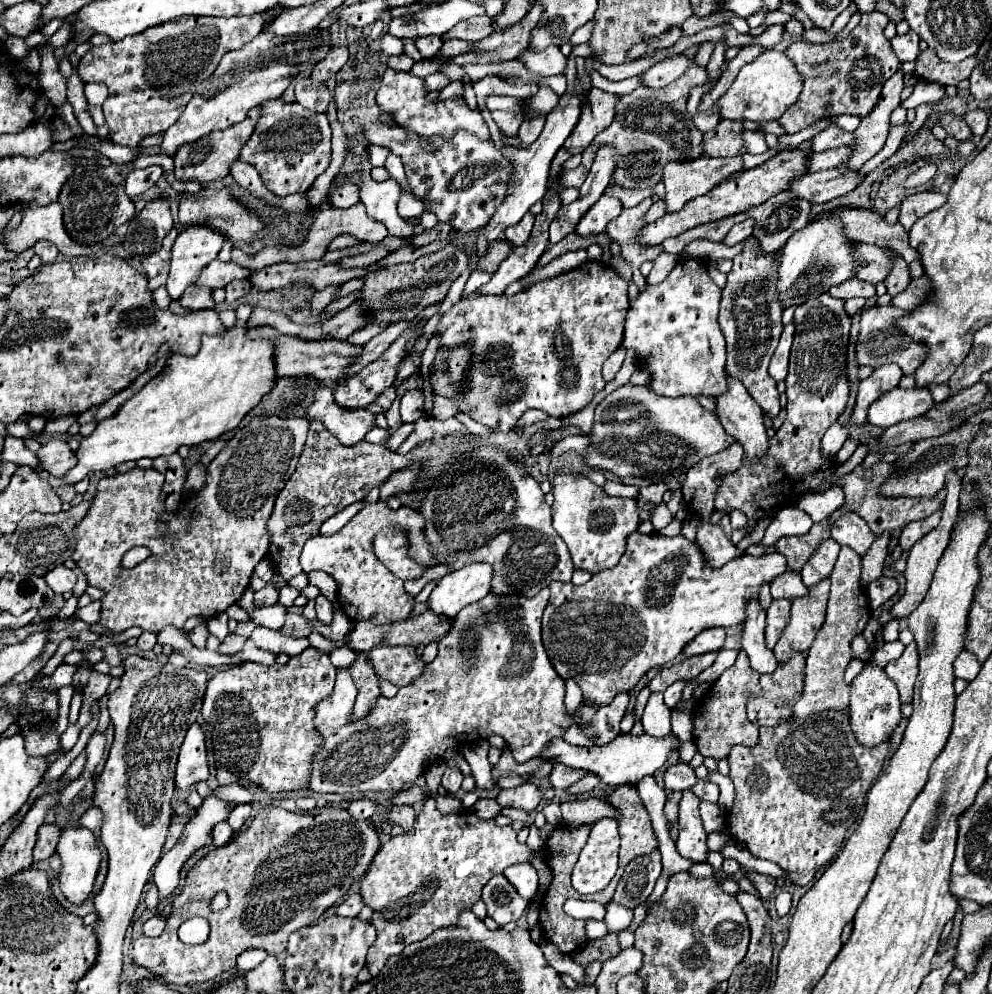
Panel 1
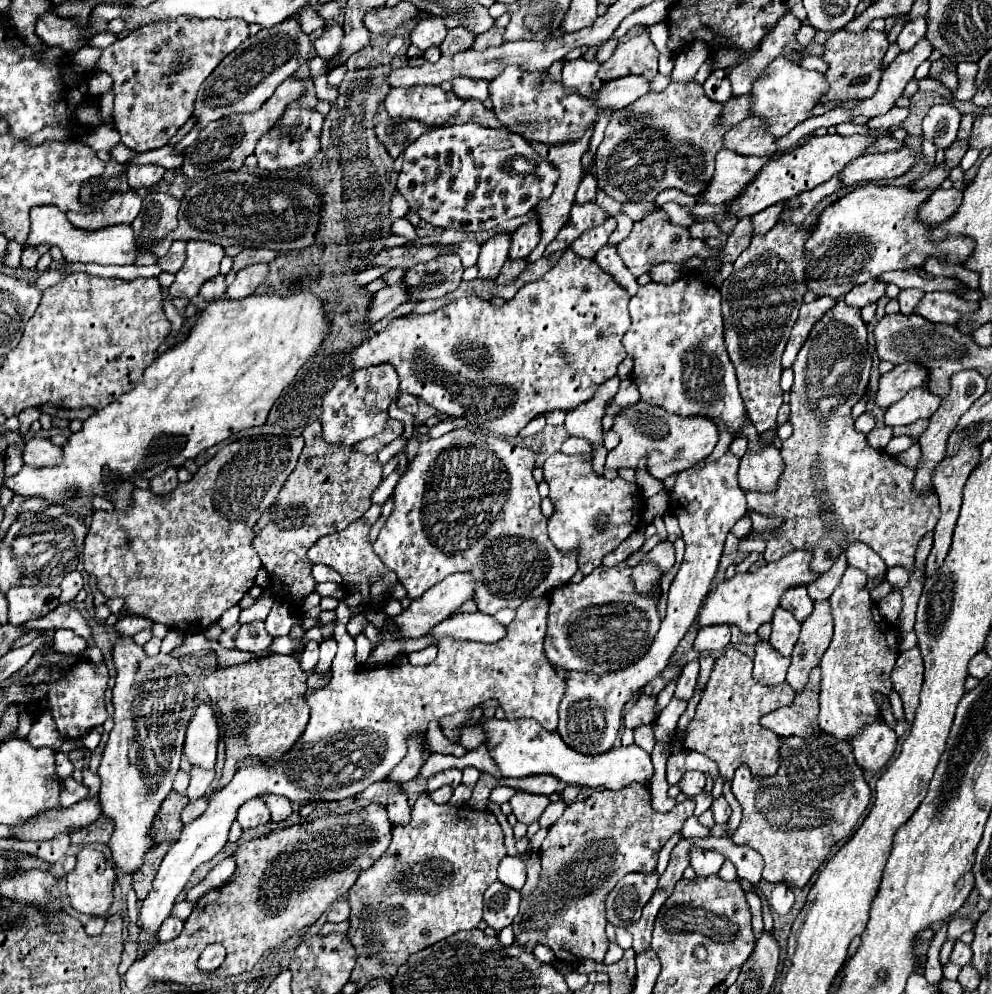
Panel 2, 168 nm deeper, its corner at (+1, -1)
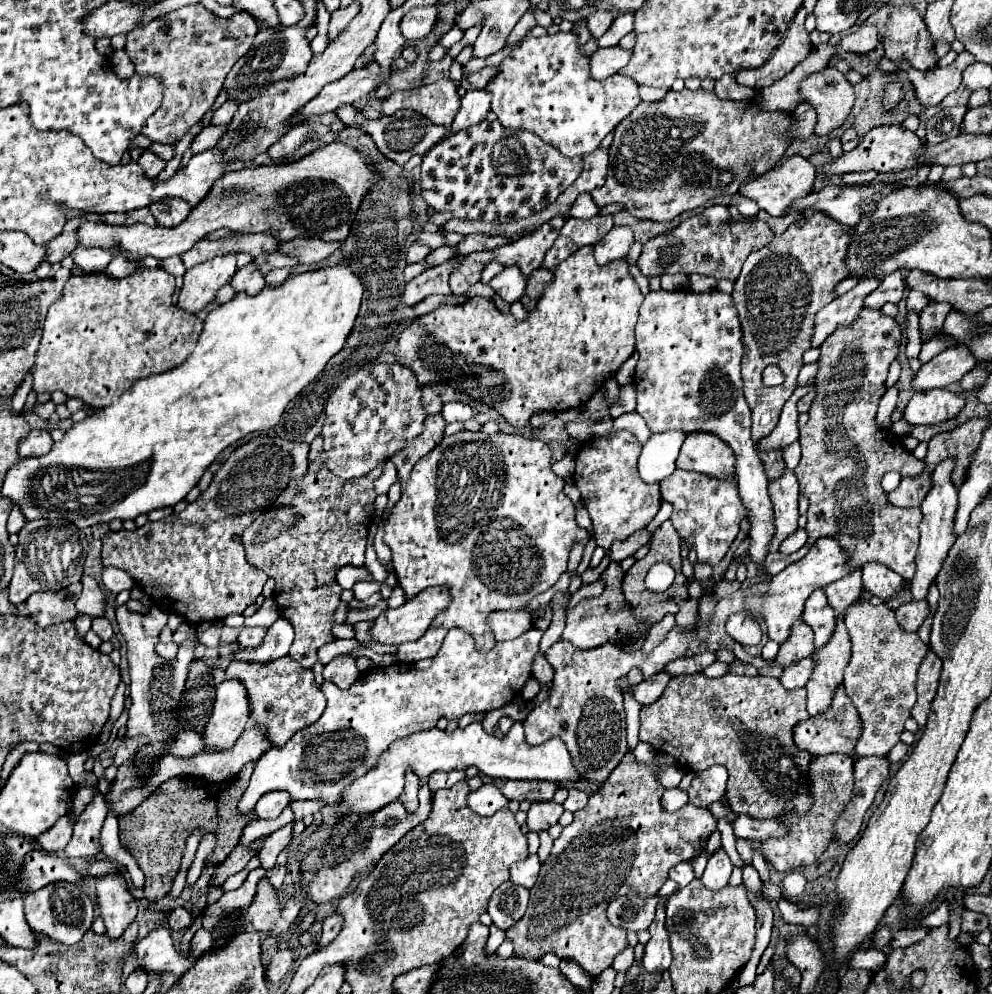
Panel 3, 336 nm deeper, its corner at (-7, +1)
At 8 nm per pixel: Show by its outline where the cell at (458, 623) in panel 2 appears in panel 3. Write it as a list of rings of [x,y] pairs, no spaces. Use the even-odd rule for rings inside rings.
[[[496,611],[488,617],[488,623],[492,625],[496,641],[516,639],[534,625],[532,613],[528,611]]]

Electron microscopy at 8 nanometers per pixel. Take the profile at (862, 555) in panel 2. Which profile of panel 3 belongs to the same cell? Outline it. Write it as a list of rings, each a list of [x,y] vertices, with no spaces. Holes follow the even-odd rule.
[[[876,561],[862,567],[862,579],[870,595],[880,597],[882,601],[896,597],[896,591],[904,585],[904,579],[898,573],[890,571],[886,565],[880,565]]]

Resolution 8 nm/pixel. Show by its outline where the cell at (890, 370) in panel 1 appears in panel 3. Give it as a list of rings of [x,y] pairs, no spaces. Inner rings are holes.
[[[966,345],[946,349],[920,367],[920,371],[914,375],[914,389],[928,391],[948,387],[950,383],[960,381],[960,377],[964,377],[972,365],[976,365],[976,359]]]

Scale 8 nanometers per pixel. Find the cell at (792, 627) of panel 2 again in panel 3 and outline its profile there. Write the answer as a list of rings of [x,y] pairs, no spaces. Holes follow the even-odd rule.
[[[798,621],[792,627],[790,637],[780,645],[776,661],[786,669],[788,665],[792,665],[792,663],[796,663],[800,659],[810,657],[814,653],[814,649],[816,647],[812,643],[812,629],[804,621]]]

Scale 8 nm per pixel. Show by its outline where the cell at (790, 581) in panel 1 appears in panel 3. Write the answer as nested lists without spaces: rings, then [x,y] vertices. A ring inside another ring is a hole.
[[[822,589],[814,591],[810,599],[806,601],[804,609],[804,621],[814,631],[814,645],[824,647],[828,643],[828,637],[832,637],[832,629],[836,627],[836,611],[830,609],[826,595]]]

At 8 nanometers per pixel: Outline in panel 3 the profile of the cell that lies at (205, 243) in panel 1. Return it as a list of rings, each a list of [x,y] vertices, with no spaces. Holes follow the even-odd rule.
[[[236,255],[214,257],[188,269],[184,275],[178,307],[184,313],[198,315],[216,299],[218,289],[232,279],[232,273],[236,273]]]

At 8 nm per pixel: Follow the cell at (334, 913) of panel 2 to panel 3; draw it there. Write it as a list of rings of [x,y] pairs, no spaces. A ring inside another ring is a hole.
[[[338,913],[326,917],[322,923],[322,937],[318,939],[318,945],[326,947],[328,943],[332,943],[334,937],[340,933],[340,929],[342,929],[342,917]]]

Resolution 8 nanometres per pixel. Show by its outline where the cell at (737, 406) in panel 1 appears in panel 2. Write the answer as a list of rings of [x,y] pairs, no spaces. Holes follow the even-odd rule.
[[[744,417],[744,427],[740,427],[740,437],[748,439],[748,451],[740,459],[738,481],[744,491],[772,491],[784,469],[780,451],[770,443],[764,443],[756,427]]]

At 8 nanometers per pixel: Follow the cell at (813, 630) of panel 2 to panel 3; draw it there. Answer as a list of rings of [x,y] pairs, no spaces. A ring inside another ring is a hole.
[[[838,617],[834,635],[830,643],[822,649],[816,649],[812,659],[816,667],[806,685],[808,691],[808,713],[814,717],[816,713],[824,713],[828,705],[832,705],[832,693],[836,693],[836,685],[844,681],[844,669],[850,661],[852,645],[844,627],[844,619]]]

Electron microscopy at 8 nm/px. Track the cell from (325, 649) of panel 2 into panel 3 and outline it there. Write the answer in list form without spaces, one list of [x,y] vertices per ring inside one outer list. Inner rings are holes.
[[[338,655],[332,663],[328,663],[324,667],[324,679],[332,681],[336,687],[340,689],[350,689],[352,681],[356,681],[356,677],[360,677],[360,671],[356,667],[356,659],[348,657],[348,655]]]

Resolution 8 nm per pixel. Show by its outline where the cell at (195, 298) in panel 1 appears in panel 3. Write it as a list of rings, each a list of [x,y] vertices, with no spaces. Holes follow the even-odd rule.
[[[250,263],[244,269],[236,271],[236,275],[232,277],[230,285],[234,289],[238,289],[238,291],[246,291],[250,295],[256,295],[256,293],[260,293],[264,289],[266,281],[264,281],[264,275],[258,271],[256,263]]]

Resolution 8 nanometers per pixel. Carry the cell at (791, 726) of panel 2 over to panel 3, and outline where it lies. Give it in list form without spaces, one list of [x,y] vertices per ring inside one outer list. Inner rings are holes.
[[[840,685],[836,689],[832,707],[816,717],[810,717],[808,721],[802,721],[794,727],[794,741],[800,749],[808,751],[810,755],[828,755],[828,753],[844,753],[854,757],[856,755],[856,741],[860,739],[860,715],[856,713],[856,707],[852,705],[850,697],[846,695],[846,689]]]

